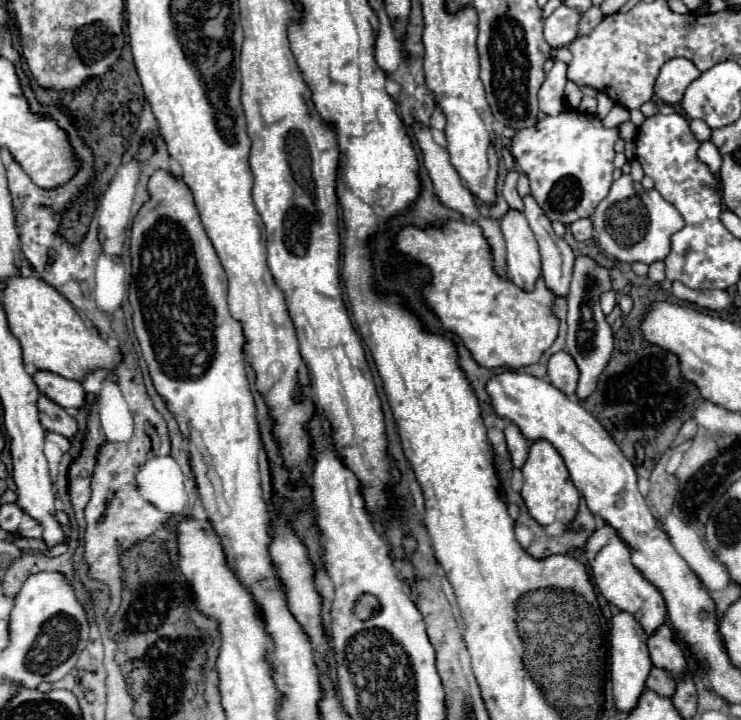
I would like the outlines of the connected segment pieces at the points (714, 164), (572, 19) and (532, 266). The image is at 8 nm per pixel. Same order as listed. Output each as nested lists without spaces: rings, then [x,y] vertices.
[[[702,142],[700,144],[700,150],[698,150],[698,158],[708,164],[708,168],[718,174],[720,166],[722,166],[722,156],[718,154],[718,148],[712,144],[712,142]]]
[[[562,4],[544,22],[544,40],[552,48],[568,46],[576,38],[576,28],[578,28],[580,16],[582,16],[580,12],[576,12],[576,10],[572,10],[572,8],[568,8],[568,6]]]
[[[510,208],[500,220],[500,228],[506,240],[508,278],[516,286],[524,290],[532,290],[536,278],[542,272],[542,266],[540,266],[540,252],[536,238],[524,214],[520,210]]]

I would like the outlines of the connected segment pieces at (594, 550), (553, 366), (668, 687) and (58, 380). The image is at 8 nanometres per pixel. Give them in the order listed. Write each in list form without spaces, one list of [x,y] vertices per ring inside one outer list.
[[[602,524],[586,540],[584,552],[586,552],[588,564],[592,568],[592,576],[594,576],[594,582],[598,586],[600,594],[610,604],[614,604],[618,610],[634,614],[634,618],[638,618],[638,622],[642,624],[642,628],[646,630],[646,634],[652,634],[666,620],[664,598],[662,598],[660,590],[652,582],[648,582],[642,576],[642,572],[632,564],[632,560],[630,560],[630,548],[618,536],[618,532],[610,524]]]
[[[562,350],[554,356],[550,356],[548,378],[558,390],[562,390],[566,396],[574,398],[574,390],[576,390],[576,382],[578,382],[578,368],[568,352]]]
[[[654,666],[648,680],[646,680],[646,686],[660,696],[672,696],[674,688],[676,688],[676,680],[668,670],[662,670],[662,668]]]
[[[38,370],[34,376],[34,382],[42,394],[46,394],[50,400],[60,404],[62,408],[80,408],[84,406],[84,390],[76,380],[62,378],[58,374],[42,372]]]

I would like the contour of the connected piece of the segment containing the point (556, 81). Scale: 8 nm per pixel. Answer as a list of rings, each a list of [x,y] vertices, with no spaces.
[[[556,60],[554,68],[546,74],[546,80],[538,92],[540,110],[548,116],[556,116],[566,110],[564,106],[564,84],[566,84],[566,64]]]

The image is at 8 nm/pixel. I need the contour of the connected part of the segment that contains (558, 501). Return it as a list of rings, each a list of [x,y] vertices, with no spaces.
[[[538,440],[530,444],[530,454],[526,464],[522,466],[522,474],[524,474],[524,486],[522,486],[522,498],[530,510],[530,516],[542,524],[548,526],[556,520],[560,520],[562,524],[572,522],[576,510],[578,510],[578,502],[580,502],[580,492],[576,490],[576,486],[570,480],[568,468],[562,460],[562,456],[554,450],[554,446],[550,446],[550,442],[546,440]]]

